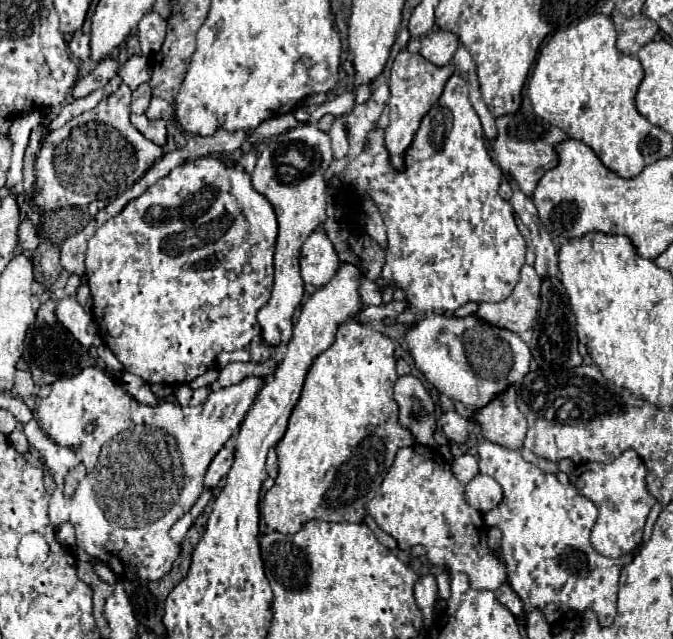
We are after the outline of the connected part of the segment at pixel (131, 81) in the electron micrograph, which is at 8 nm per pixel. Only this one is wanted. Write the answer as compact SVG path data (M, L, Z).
M131 56L119 70L123 84L135 90L139 84L151 80L152 70L149 71L149 62L145 56Z

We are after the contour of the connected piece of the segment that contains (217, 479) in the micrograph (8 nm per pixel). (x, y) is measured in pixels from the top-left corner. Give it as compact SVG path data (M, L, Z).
M229 440L223 446L223 450L211 460L211 464L207 468L207 474L205 474L205 490L211 490L211 492L219 490L221 480L227 476L231 464L233 464L233 448L235 448L235 442Z

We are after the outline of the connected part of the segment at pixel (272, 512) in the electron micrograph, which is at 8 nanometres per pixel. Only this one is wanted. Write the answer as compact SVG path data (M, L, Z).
M347 320L339 326L335 344L313 360L301 398L289 418L287 432L275 446L279 476L260 503L260 512L269 528L295 534L313 518L327 522L363 522L367 516L365 506L375 496L375 488L383 482L397 450L415 444L411 430L399 424L399 410L393 400L393 386L399 378L393 352L395 344L389 336L357 320Z

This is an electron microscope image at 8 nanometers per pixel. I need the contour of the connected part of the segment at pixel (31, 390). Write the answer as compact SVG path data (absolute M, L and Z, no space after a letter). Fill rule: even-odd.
M17 370L13 392L19 394L31 410L35 410L37 390L35 390L35 384L33 384L33 380L31 380L31 372L29 372L29 370Z

